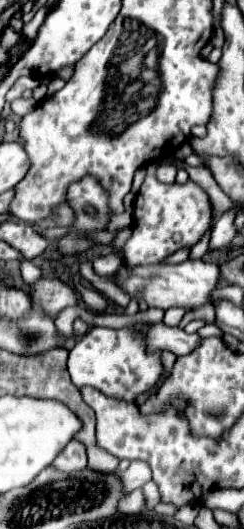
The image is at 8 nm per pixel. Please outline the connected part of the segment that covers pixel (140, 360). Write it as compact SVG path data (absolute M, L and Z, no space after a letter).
M133 323L121 329L111 327L93 327L85 337L77 341L77 345L69 351L69 375L71 381L81 387L93 387L107 397L115 397L119 401L131 401L147 391L155 391L161 381L169 377L161 363L161 351L147 353L147 325L149 323Z

